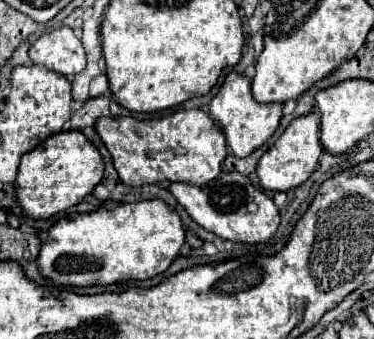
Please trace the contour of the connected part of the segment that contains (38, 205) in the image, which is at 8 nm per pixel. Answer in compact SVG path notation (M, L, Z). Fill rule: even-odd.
M62 131L48 137L40 147L22 157L18 177L16 177L16 195L20 207L32 219L50 219L52 215L78 205L94 187L102 181L104 161L100 151L86 139L80 131Z

